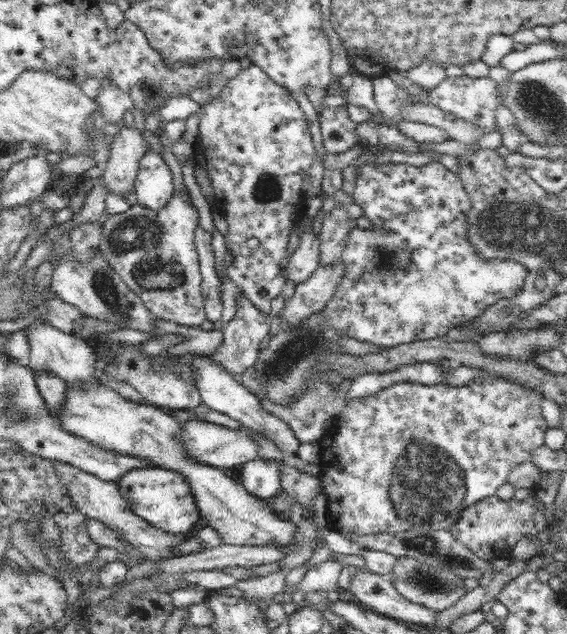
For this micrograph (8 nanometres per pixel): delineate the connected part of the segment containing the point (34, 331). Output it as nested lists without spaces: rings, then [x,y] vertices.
[[[41,318],[32,321],[25,329],[30,344],[30,363],[33,369],[54,371],[66,381],[74,379],[86,381],[96,372],[93,363],[99,355],[89,347],[84,337],[72,332],[66,333],[59,327],[42,321]]]

